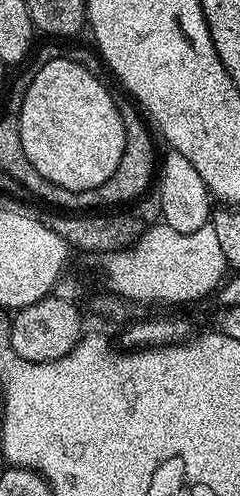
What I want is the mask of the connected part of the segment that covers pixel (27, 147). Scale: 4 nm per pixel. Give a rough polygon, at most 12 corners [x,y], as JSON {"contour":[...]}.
{"contour":[[69,58],[37,66],[19,129],[35,172],[98,190],[119,168],[117,98]]}

